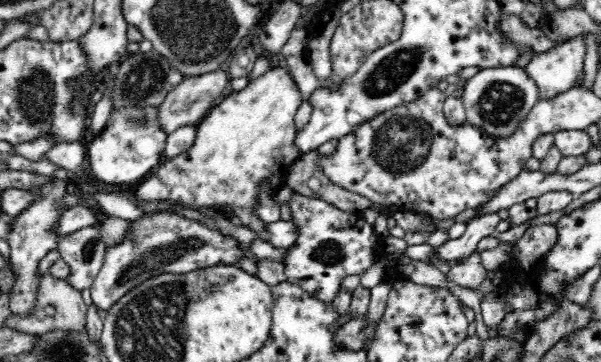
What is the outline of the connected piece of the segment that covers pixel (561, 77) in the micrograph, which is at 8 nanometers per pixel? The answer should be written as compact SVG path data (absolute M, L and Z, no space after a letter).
M575 36L548 51L533 54L524 71L537 85L538 98L555 98L573 87L583 70L584 56L582 36Z

